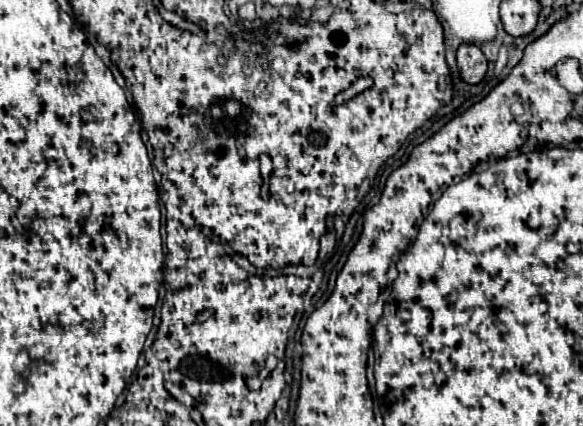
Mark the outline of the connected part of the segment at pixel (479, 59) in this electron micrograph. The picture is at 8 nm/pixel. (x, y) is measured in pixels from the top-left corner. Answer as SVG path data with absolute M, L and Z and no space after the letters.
M462 44L458 48L458 68L460 68L464 82L478 84L486 74L488 62L486 62L486 56L482 54L482 50L478 46Z

